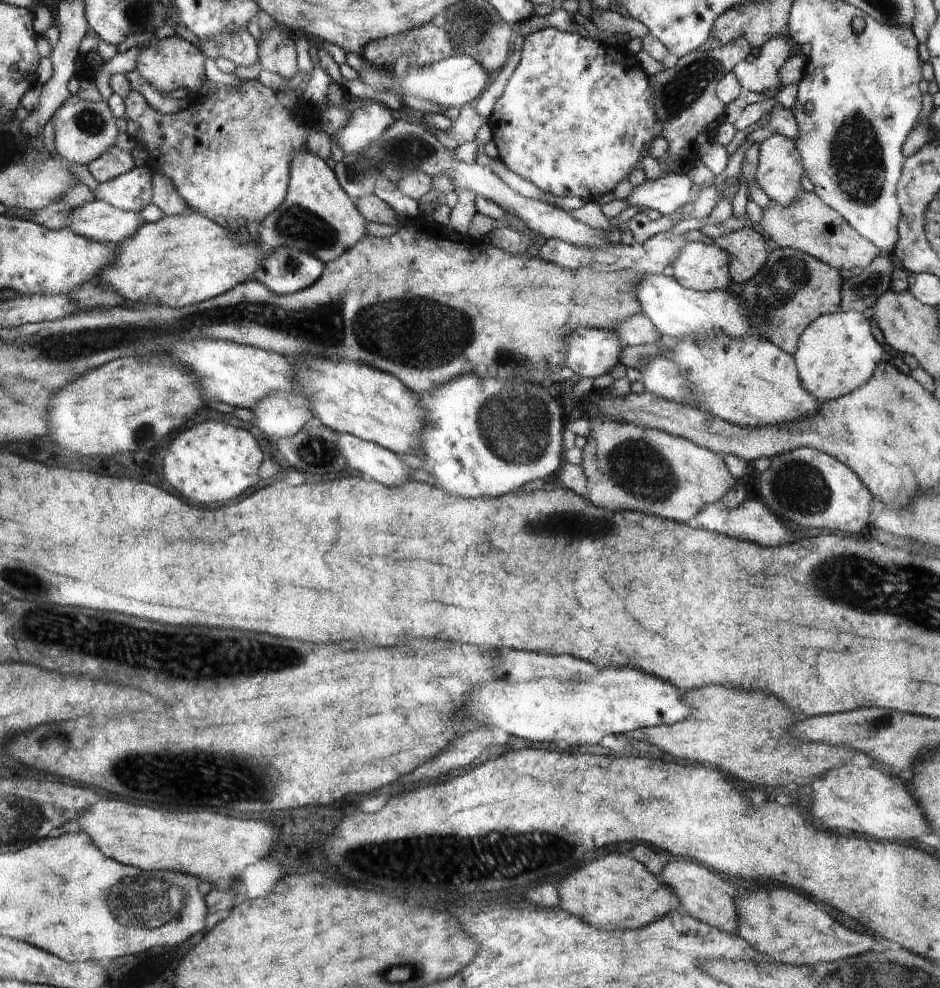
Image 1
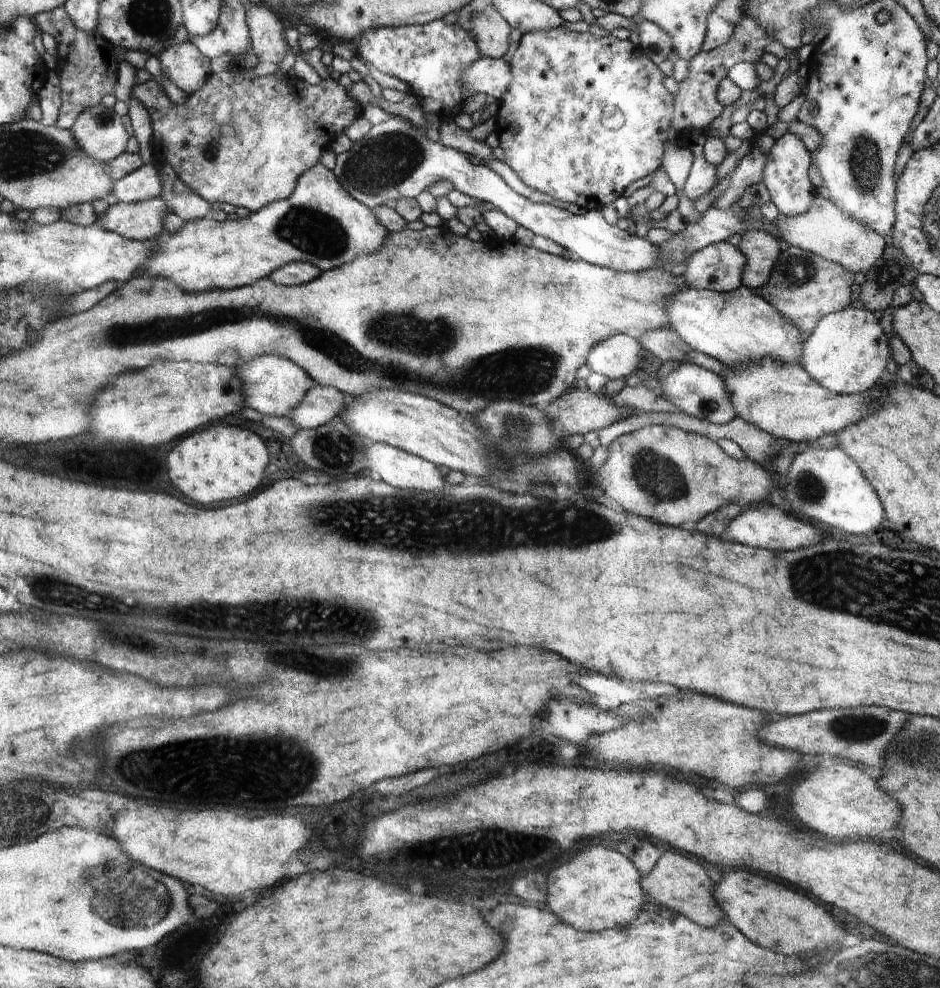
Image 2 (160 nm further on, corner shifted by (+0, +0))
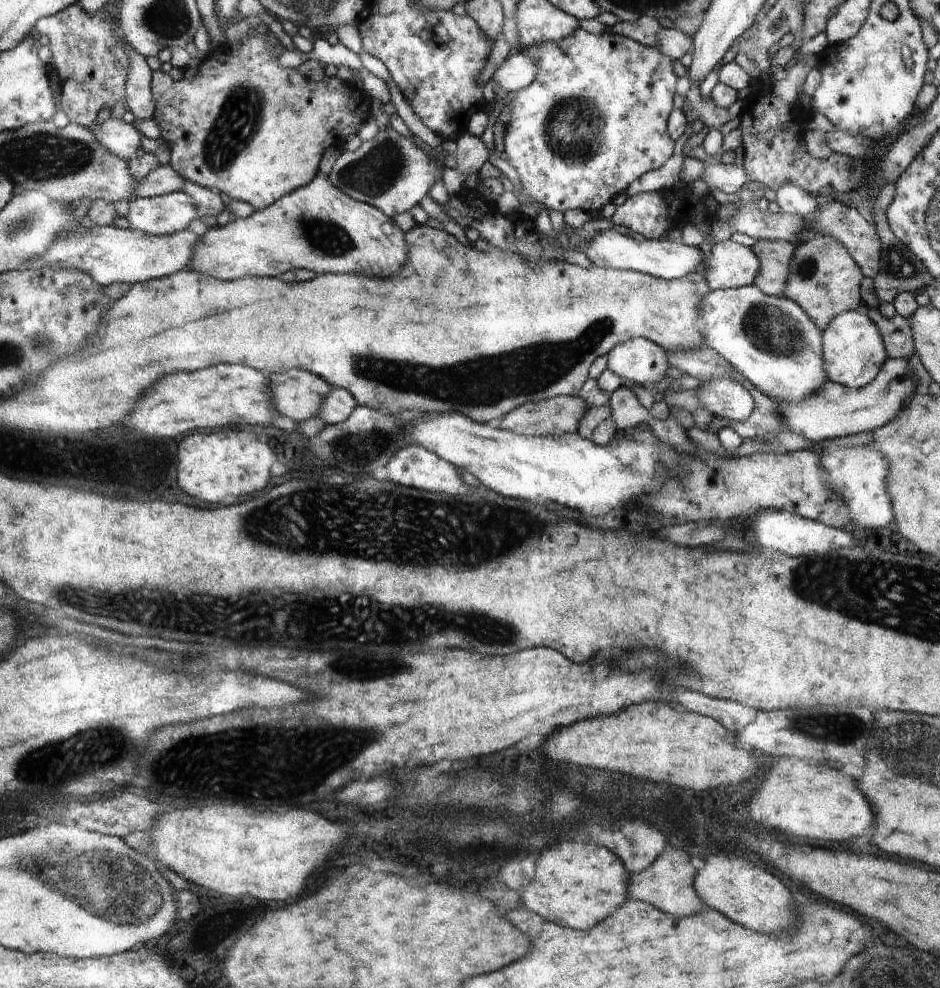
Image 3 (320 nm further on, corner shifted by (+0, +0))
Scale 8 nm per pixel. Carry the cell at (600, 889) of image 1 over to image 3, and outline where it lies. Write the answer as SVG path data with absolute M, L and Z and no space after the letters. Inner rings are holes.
M572 840L542 850L534 878L524 888L524 906L550 918L550 922L562 922L562 926L570 926L574 930L588 930L626 900L626 884L628 874L610 850Z

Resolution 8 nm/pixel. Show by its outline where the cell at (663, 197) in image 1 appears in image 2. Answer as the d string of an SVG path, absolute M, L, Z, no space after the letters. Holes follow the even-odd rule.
M696 129L693 132L691 145L688 147L693 152L693 164L686 179L683 192L690 200L708 193L716 186L716 167L704 159L703 146L707 137L704 131Z

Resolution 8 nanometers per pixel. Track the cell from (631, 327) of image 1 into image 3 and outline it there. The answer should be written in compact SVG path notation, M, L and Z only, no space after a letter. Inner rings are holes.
M703 345L688 350L678 350L676 353L666 351L666 358L670 366L682 370L685 375L694 377L698 381L729 378L735 371L722 356L718 356L712 348Z

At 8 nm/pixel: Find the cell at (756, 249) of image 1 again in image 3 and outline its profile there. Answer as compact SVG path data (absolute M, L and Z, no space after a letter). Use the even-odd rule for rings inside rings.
M760 239L750 250L758 255L761 273L754 278L754 285L761 288L766 295L781 297L782 290L788 282L790 260L794 256L795 246L790 241L770 241Z

